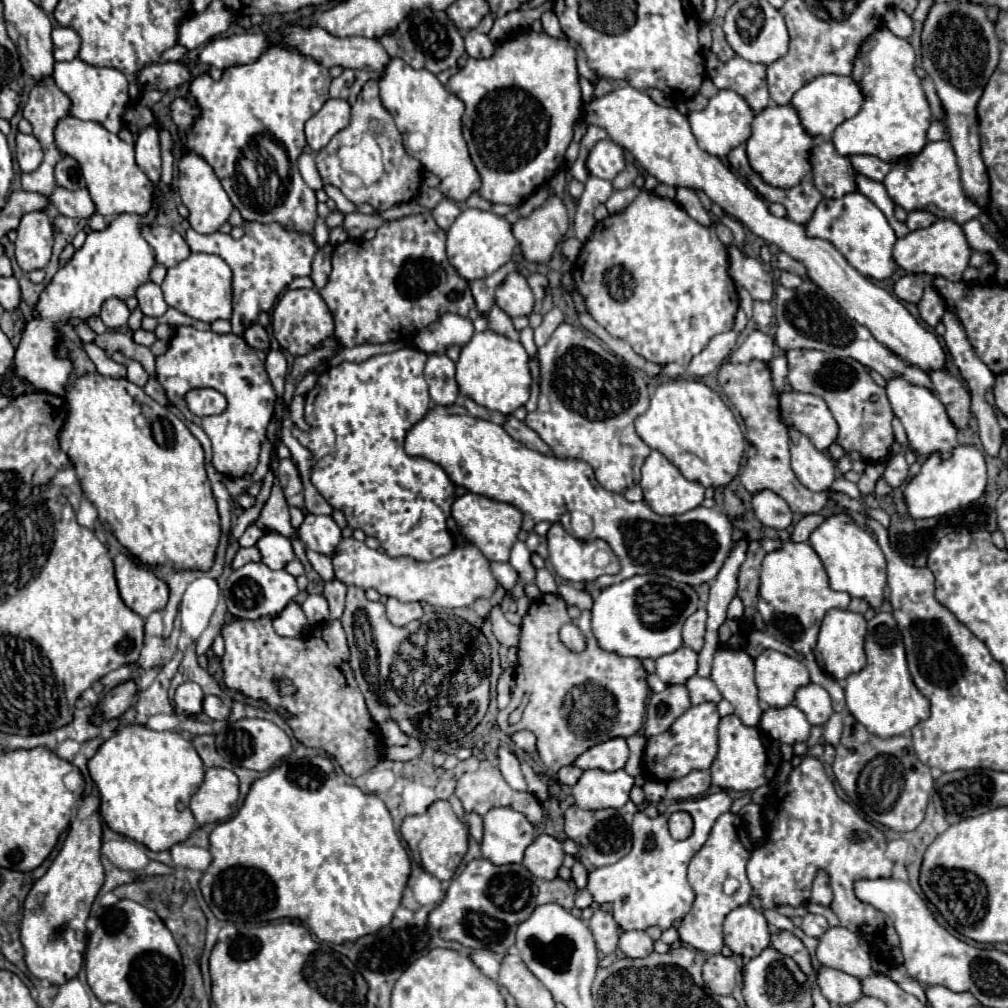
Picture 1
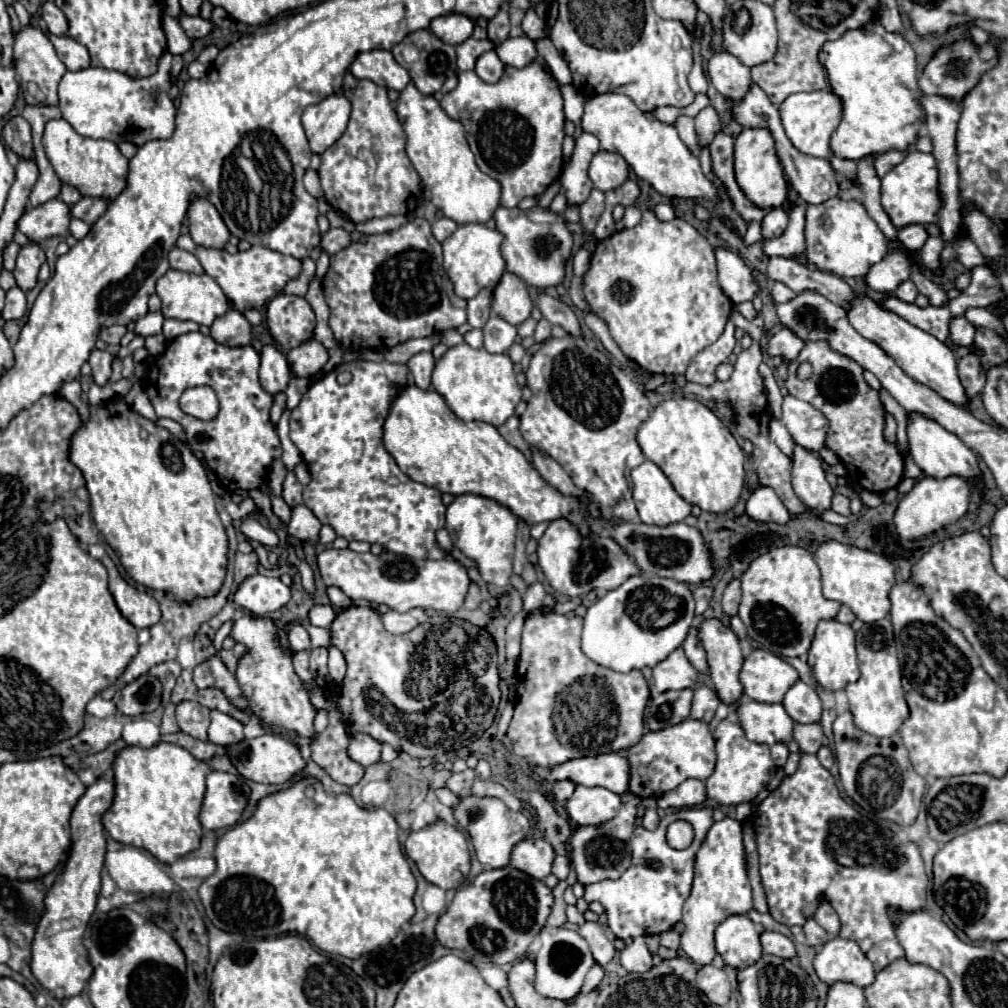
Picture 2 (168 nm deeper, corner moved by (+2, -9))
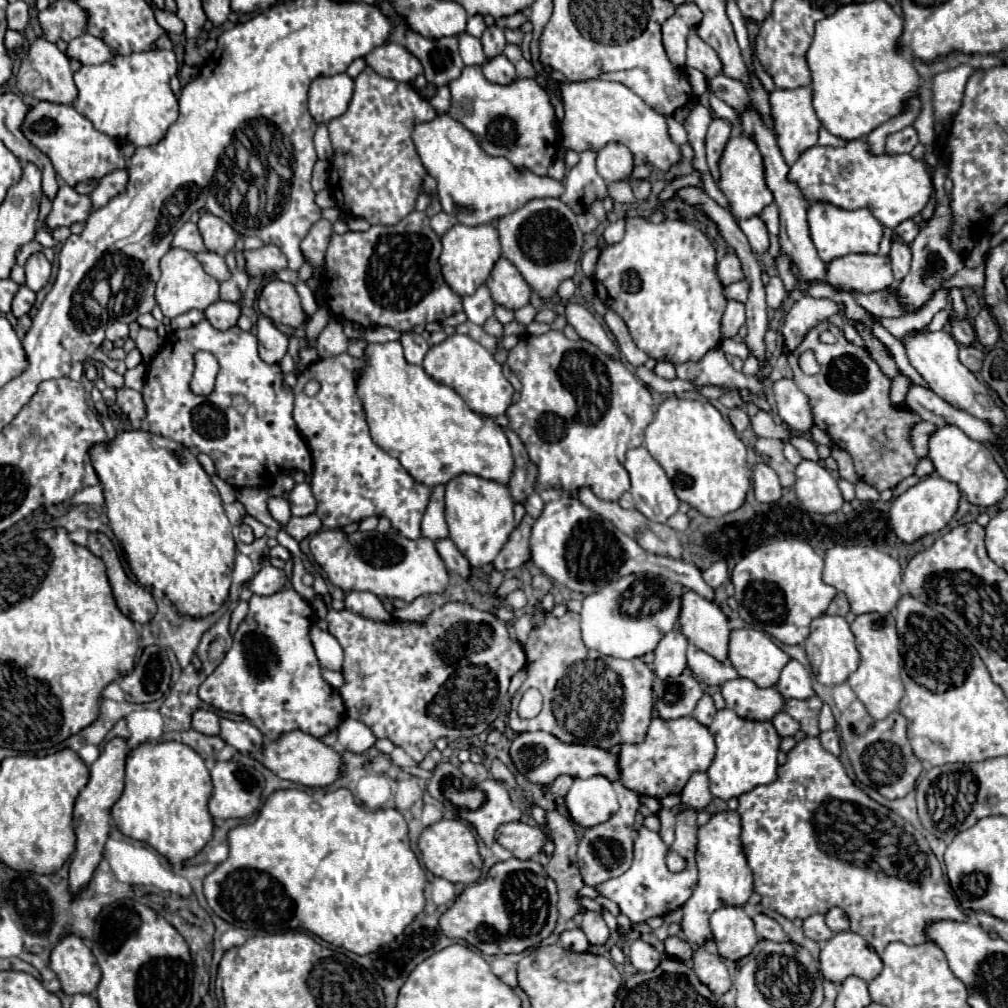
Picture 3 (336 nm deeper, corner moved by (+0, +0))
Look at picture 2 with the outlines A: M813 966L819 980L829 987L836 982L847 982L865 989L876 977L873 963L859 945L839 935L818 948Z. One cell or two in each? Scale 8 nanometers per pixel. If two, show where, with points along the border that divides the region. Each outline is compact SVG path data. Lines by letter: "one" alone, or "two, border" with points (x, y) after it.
A: one

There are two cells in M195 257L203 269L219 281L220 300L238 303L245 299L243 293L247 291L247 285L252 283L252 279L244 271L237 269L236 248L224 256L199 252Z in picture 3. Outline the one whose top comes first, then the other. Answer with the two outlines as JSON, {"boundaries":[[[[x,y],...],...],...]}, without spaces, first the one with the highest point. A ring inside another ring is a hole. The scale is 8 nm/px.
{"boundaries":[[[[236,248],[224,255],[226,265],[230,271],[230,277],[220,283],[220,300],[238,303],[245,299],[243,293],[247,291],[247,285],[252,279],[244,271],[237,269]]],[[[199,252],[195,254],[195,257],[199,263],[201,263],[203,269],[211,275],[211,277],[217,279],[219,283],[230,277],[230,271],[226,265],[224,256],[217,255],[217,253]]]]}

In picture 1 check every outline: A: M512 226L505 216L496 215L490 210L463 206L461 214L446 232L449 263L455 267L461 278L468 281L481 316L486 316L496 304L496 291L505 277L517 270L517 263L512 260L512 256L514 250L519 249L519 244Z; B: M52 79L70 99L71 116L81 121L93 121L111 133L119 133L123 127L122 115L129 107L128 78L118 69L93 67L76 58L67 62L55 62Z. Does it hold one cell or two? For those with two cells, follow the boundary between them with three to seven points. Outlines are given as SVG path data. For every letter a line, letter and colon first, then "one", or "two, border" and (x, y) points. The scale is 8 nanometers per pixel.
A: two, border (511, 260), (484, 277), (472, 278), (468, 281)
B: one

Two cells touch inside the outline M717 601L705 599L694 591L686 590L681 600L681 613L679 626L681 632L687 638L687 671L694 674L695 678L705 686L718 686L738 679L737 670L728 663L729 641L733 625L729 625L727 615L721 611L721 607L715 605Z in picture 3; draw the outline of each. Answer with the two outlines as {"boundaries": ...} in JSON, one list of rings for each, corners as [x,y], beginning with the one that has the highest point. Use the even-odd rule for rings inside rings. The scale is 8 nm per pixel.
{"boundaries":[[[[686,590],[681,600],[681,613],[678,624],[690,644],[709,653],[721,663],[728,663],[729,641],[733,625],[729,625],[727,615],[721,611],[721,607],[715,605],[716,603],[715,600],[705,599],[705,597],[701,597],[694,591]]],[[[689,643],[686,654],[687,671],[694,674],[695,678],[702,685],[722,686],[727,681],[739,678],[737,670],[730,663],[721,663],[721,661],[712,657],[709,653],[698,649],[695,645]]]]}

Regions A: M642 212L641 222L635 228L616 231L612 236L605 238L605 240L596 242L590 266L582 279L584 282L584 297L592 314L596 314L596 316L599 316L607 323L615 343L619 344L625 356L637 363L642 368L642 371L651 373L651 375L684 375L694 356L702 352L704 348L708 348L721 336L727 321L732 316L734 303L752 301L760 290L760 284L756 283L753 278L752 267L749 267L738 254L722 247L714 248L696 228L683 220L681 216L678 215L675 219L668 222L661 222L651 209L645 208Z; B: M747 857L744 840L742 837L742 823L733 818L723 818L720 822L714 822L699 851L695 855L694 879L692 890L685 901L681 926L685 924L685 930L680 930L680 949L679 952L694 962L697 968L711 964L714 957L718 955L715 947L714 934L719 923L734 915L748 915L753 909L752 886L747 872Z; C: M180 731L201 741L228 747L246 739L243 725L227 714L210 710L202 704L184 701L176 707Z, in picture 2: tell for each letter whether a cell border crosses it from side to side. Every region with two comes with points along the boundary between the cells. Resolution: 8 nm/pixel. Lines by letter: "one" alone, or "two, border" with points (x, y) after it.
A: two, border (715, 248), (713, 250), (717, 280), (722, 291), (733, 303)
B: one
C: two, border (211, 710), (209, 712), (209, 725), (207, 728), (208, 740)

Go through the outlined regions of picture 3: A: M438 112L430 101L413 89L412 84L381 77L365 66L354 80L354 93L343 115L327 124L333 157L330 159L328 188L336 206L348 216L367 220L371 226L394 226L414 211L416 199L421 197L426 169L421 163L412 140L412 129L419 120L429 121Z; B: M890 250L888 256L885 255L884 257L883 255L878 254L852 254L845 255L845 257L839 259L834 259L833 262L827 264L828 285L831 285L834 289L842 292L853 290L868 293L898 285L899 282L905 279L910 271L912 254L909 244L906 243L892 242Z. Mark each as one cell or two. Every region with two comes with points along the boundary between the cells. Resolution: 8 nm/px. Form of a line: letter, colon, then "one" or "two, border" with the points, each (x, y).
A: one
B: two, border (887, 256), (890, 258), (895, 284)

